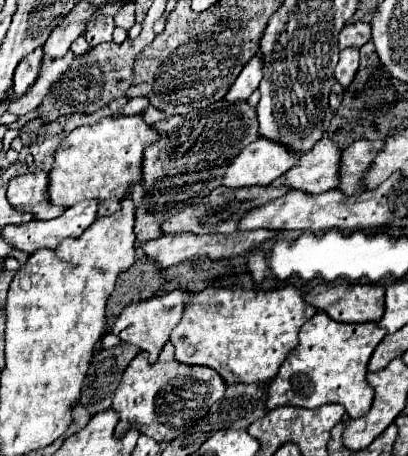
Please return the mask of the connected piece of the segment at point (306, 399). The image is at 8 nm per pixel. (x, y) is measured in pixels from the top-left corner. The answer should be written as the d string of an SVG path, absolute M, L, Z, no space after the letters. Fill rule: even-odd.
M323 311L315 313L301 327L299 347L287 357L277 377L271 381L267 393L267 409L281 405L317 409L327 403L339 403L347 409L351 419L367 415L375 395L367 383L367 365L375 347L383 341L385 335L387 331L377 323L339 323Z

